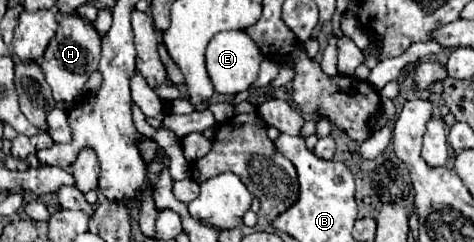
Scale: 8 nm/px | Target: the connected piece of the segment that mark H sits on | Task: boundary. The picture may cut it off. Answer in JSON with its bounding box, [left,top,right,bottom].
[37,17,101,103]

